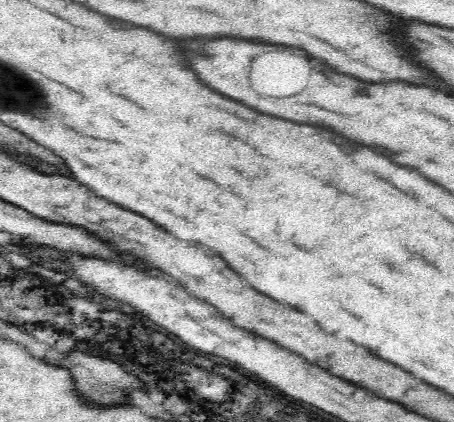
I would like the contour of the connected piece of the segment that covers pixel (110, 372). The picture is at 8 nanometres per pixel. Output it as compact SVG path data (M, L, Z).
M68 350L67 355L69 357L65 364L58 366L70 369L76 388L94 404L126 403L124 390L142 386L142 382L138 382L134 375L130 376L122 366L110 360L92 358L80 352L70 354Z

